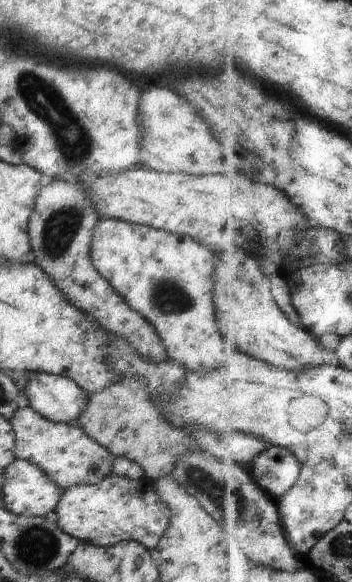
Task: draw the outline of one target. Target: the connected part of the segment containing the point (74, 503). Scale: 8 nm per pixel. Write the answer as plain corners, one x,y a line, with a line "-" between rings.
106,476
92,486
74,486
64,490
50,517
58,528
79,542
106,548
120,542
138,542
151,552
158,546
170,520
170,510
156,496
154,481
148,478
129,480
122,476

